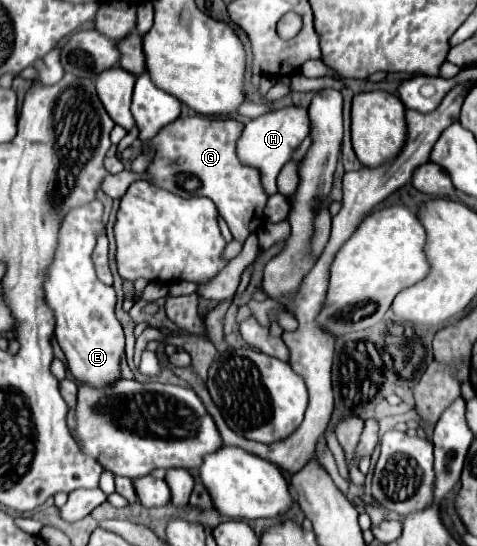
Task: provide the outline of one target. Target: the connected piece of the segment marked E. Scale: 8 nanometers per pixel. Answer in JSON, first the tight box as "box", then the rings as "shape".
{"box":[44,201,124,387],"shape":[[[100,201],[72,209],[62,221],[56,257],[44,283],[46,301],[56,317],[54,335],[68,359],[68,369],[78,383],[90,383],[90,387],[108,387],[120,381],[120,363],[124,355],[124,333],[114,315],[114,287],[106,287],[98,281],[92,263],[96,235],[104,231]]]}

